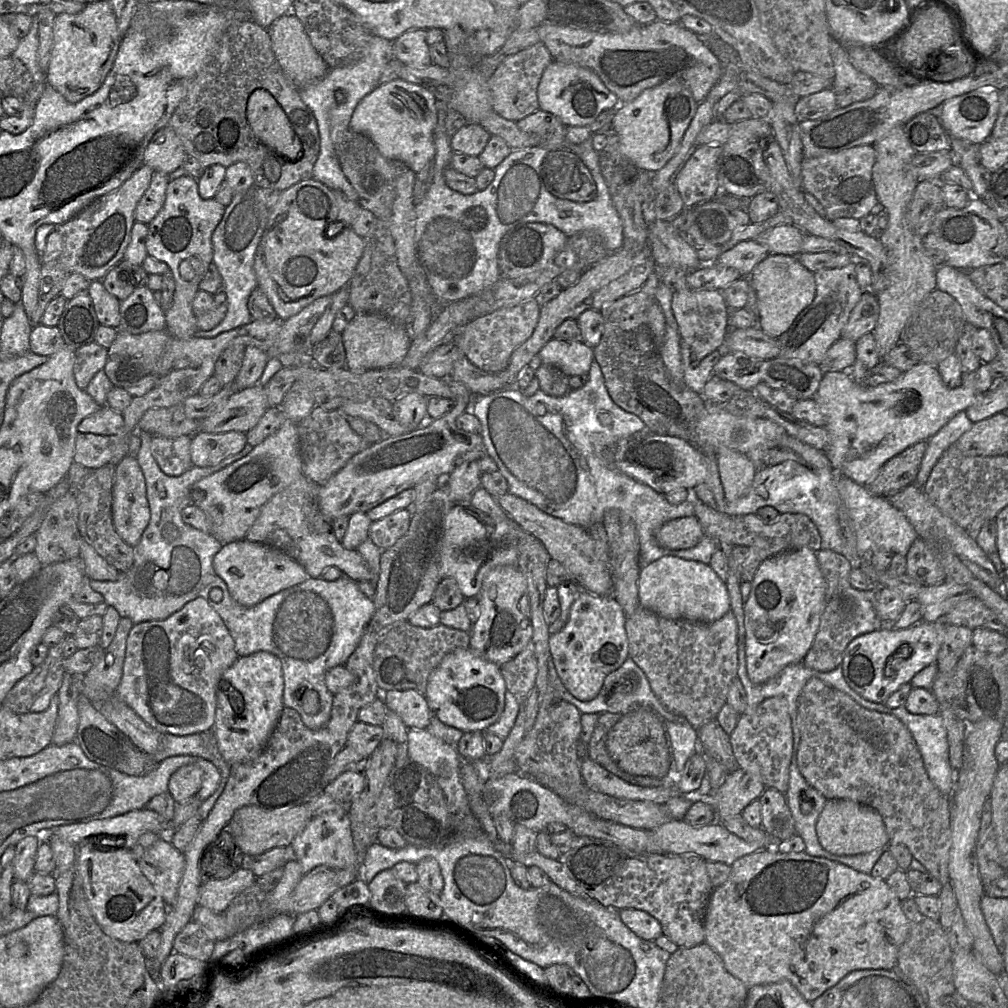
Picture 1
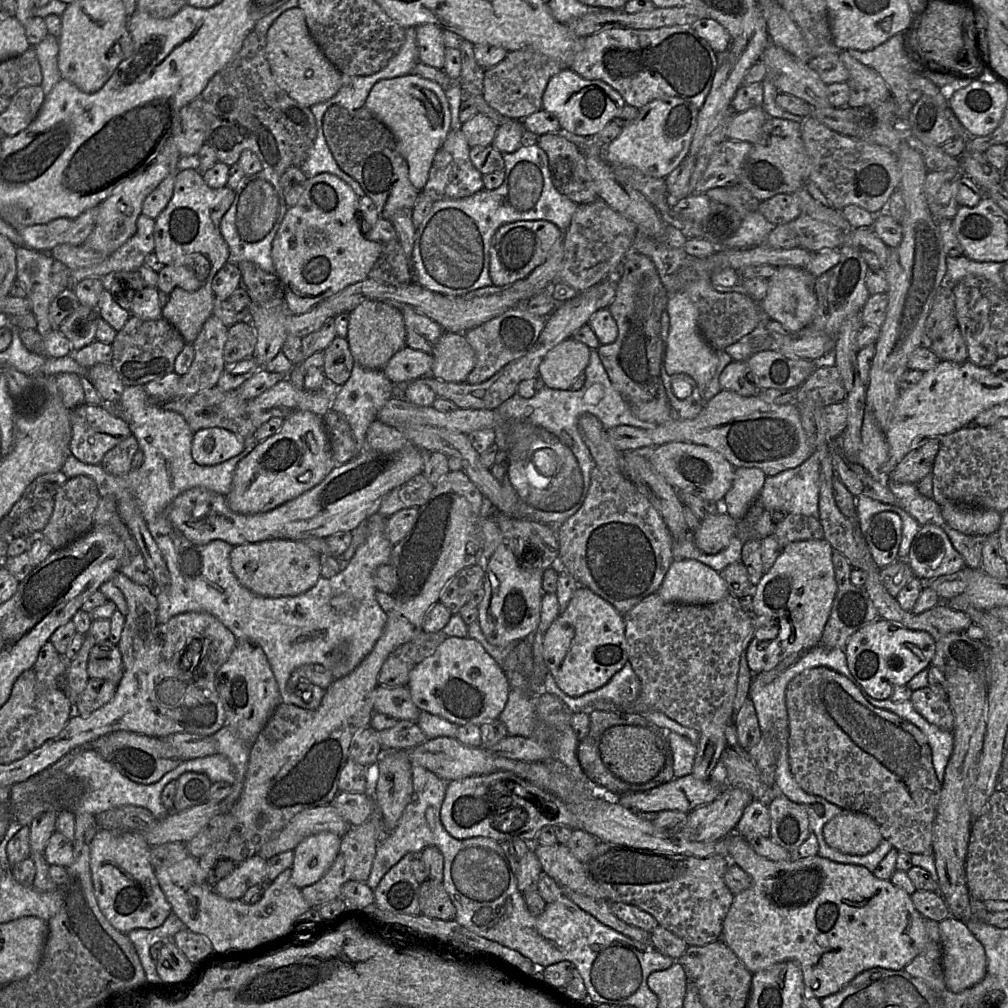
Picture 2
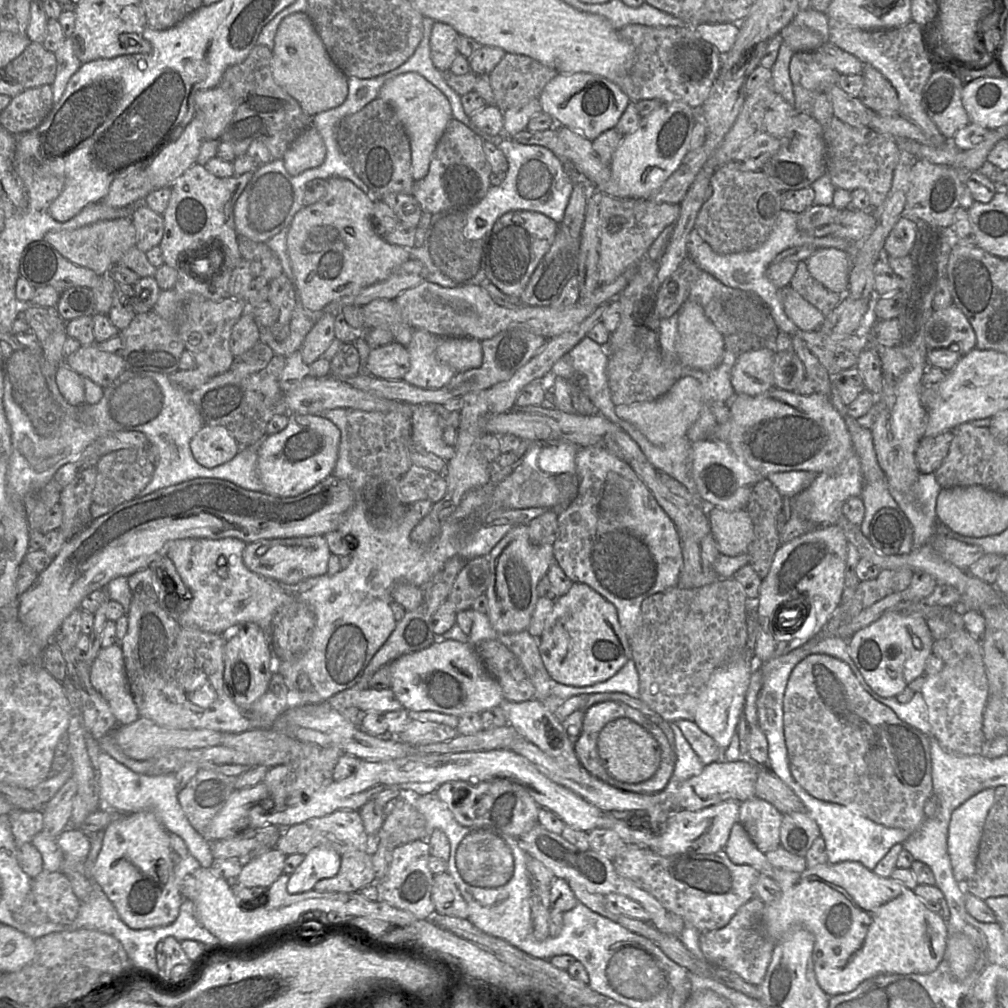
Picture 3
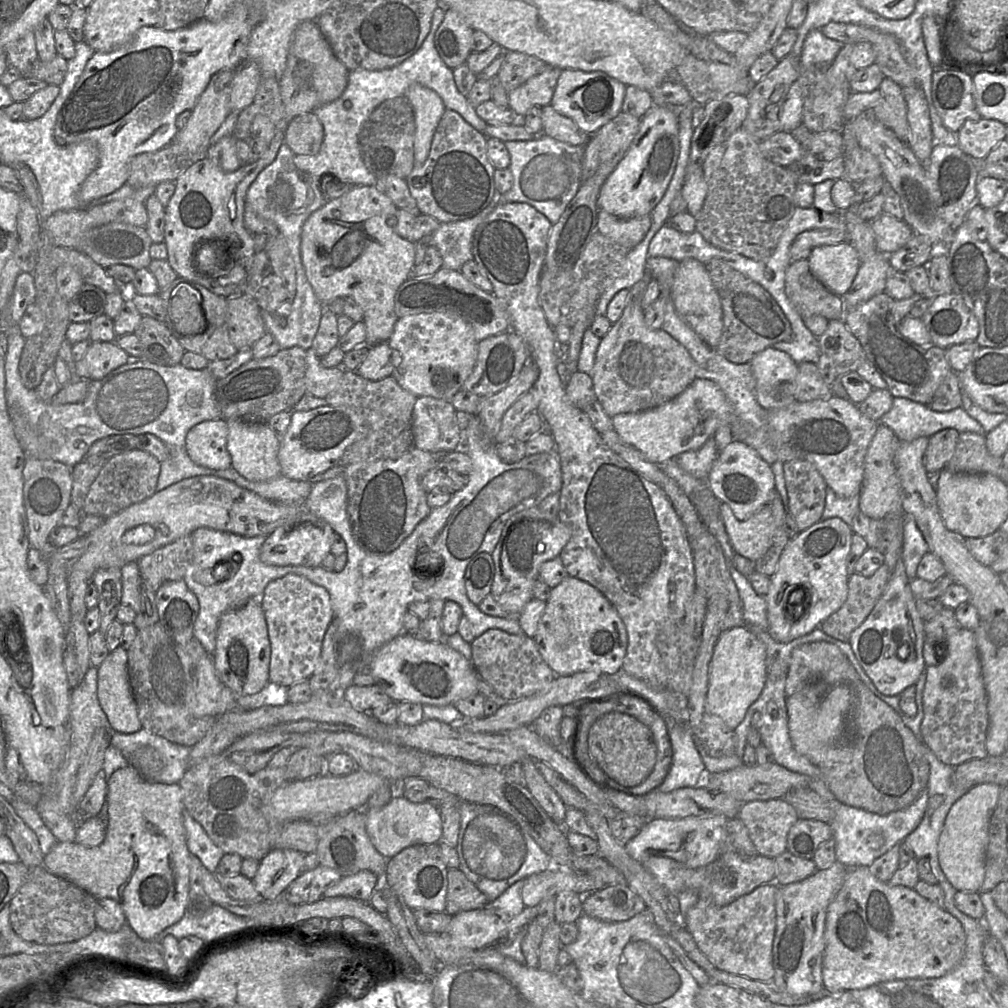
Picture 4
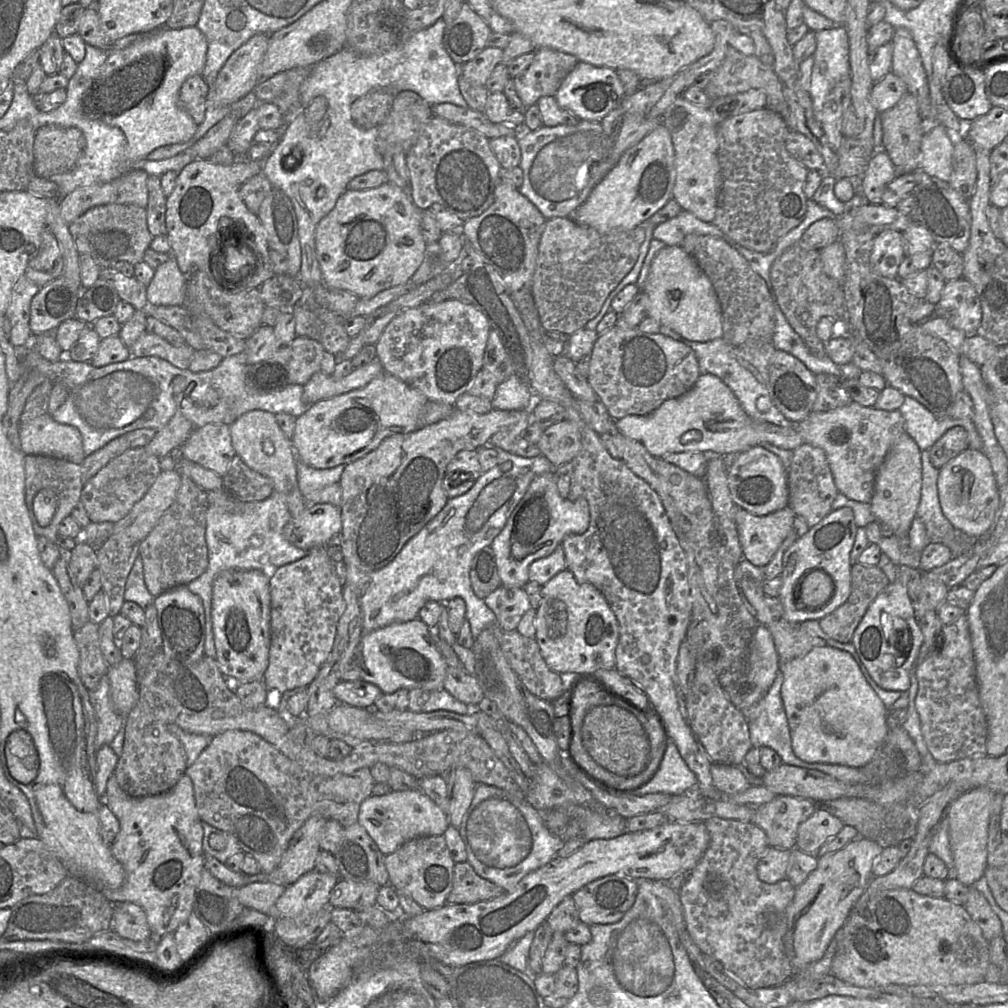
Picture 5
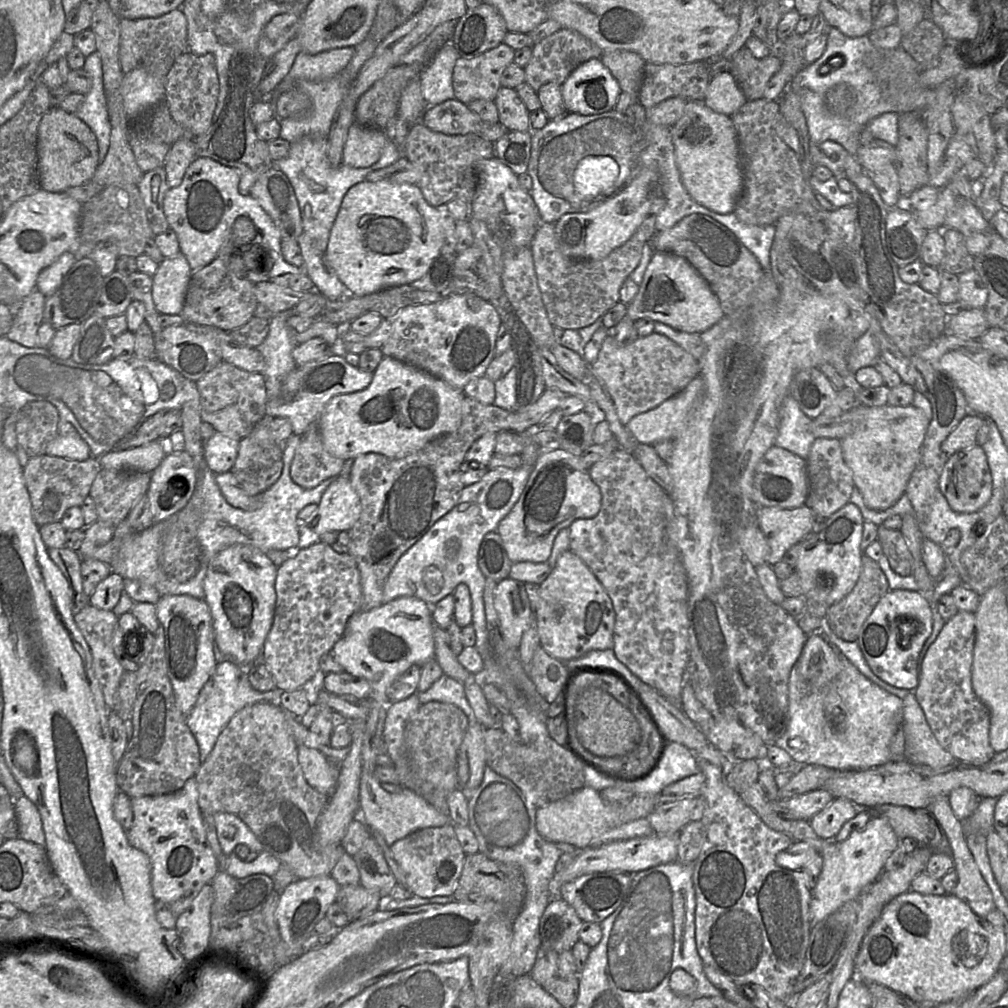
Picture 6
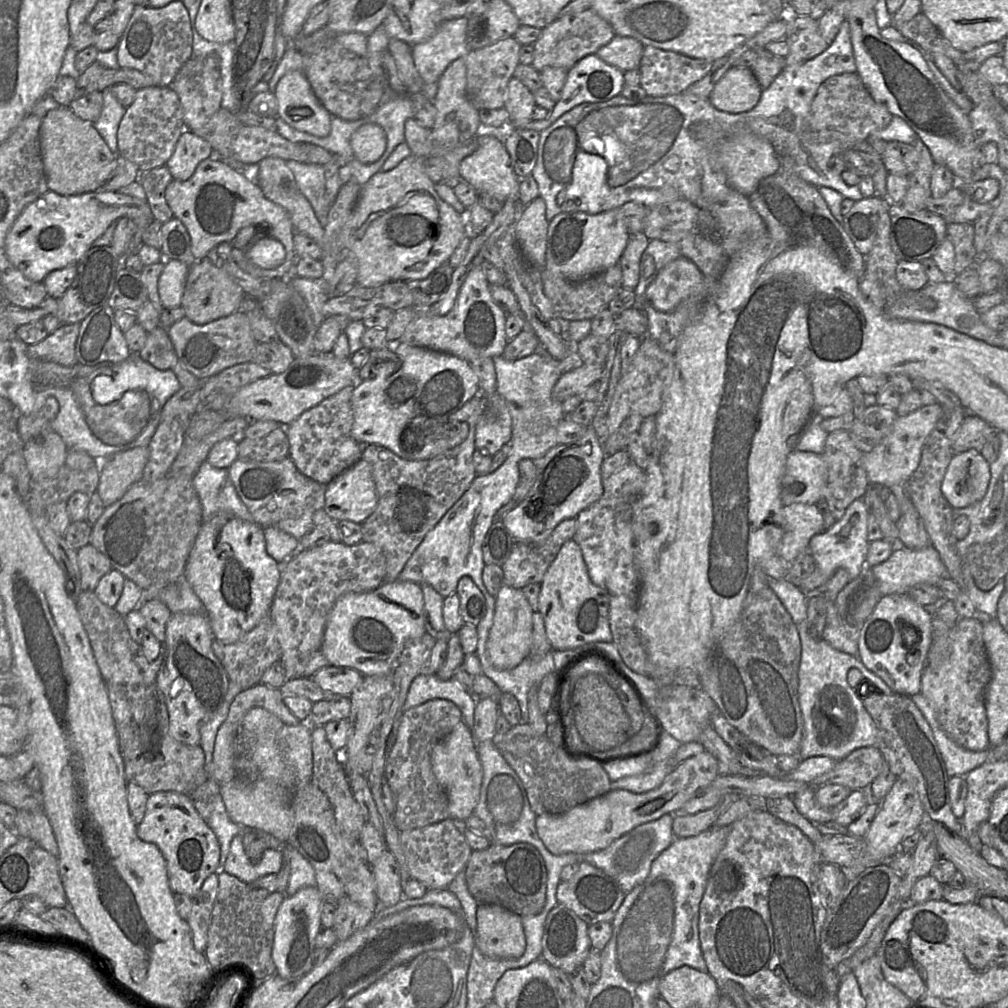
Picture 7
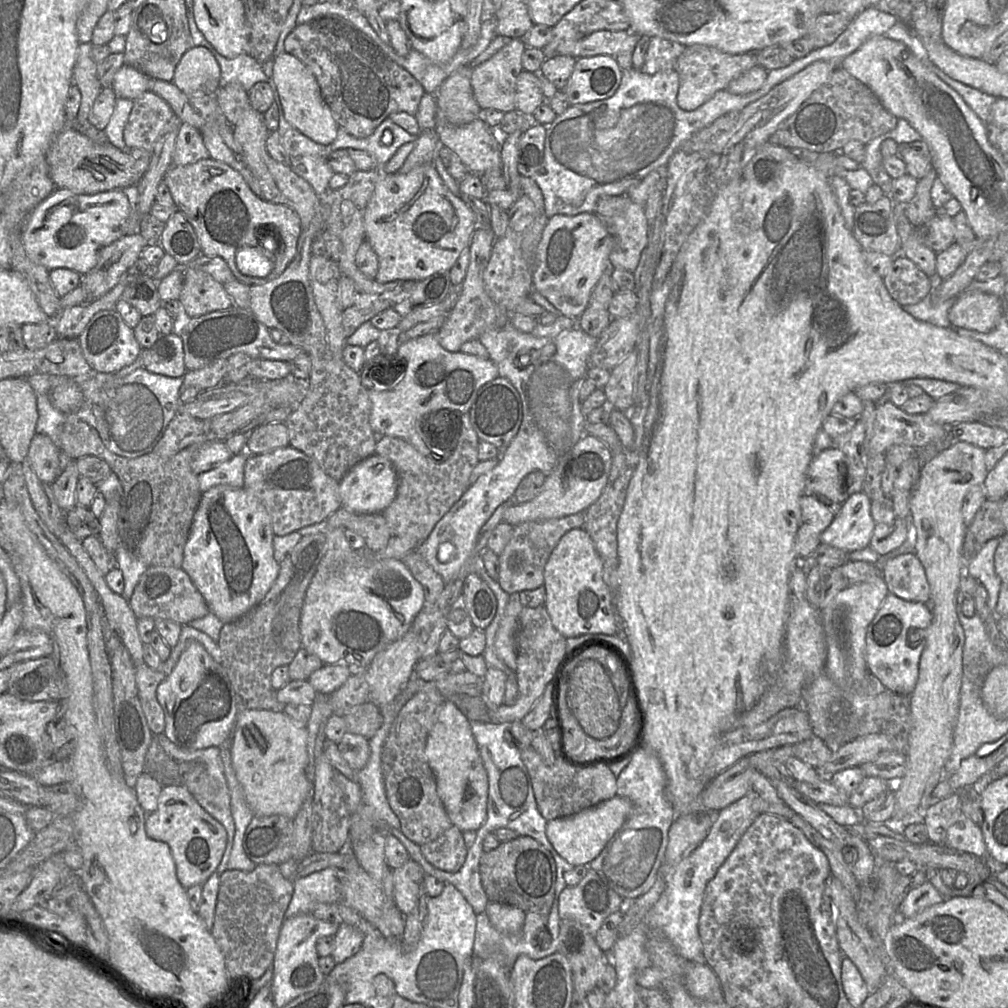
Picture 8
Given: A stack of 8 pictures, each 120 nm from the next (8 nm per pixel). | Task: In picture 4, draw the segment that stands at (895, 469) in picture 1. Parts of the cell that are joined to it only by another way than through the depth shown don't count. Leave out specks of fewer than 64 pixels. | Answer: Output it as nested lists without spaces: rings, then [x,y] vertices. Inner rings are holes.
[[[956,429],[941,430],[928,438],[924,466],[928,473],[940,472],[951,460],[959,439]]]

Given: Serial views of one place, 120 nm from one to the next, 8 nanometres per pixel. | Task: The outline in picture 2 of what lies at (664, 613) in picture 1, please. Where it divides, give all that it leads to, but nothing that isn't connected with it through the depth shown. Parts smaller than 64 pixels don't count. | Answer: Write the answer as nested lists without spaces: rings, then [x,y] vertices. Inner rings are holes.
[[[674,560],[656,592],[674,603],[705,605],[723,599],[728,592],[721,574],[696,560]]]

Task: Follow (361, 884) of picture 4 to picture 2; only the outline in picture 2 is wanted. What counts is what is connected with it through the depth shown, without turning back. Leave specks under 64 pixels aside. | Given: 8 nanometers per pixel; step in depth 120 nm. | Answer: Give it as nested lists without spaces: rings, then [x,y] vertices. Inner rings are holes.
[[[378,808],[370,819],[361,825],[351,826],[342,837],[339,853],[330,869],[316,883],[301,889],[304,899],[312,908],[319,908],[326,903],[339,899],[342,886],[348,881],[355,880],[364,883],[367,881],[377,851],[375,831],[375,817],[377,813]]]

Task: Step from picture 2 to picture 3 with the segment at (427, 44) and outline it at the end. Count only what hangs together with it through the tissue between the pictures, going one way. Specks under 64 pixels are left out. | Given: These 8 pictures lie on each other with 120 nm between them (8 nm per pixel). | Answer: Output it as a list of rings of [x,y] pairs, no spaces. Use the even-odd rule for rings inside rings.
[[[443,22],[434,23],[430,35],[431,59],[440,71],[449,70],[459,53],[456,46],[458,35],[452,26]]]

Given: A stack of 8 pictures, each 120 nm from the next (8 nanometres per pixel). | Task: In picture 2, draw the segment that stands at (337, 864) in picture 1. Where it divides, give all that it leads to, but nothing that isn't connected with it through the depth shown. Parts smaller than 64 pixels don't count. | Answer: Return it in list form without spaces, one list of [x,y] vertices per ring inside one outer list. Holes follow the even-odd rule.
[[[323,831],[305,838],[294,851],[291,881],[302,889],[320,880],[333,865],[342,838]]]

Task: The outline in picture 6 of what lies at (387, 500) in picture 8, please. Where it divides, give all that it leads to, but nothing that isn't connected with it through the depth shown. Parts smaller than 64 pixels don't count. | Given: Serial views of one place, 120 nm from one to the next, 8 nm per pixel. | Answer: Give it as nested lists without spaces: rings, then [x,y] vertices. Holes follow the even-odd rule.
[[[338,475],[332,481],[332,483],[327,487],[327,489],[325,490],[325,492],[322,495],[320,503],[318,504],[318,510],[317,510],[318,521],[317,521],[317,524],[313,527],[312,522],[311,522],[312,517],[307,518],[302,522],[298,521],[299,532],[300,532],[300,527],[302,525],[308,525],[309,527],[311,527],[313,529],[313,531],[318,536],[318,540],[317,540],[317,542],[318,542],[319,536],[325,532],[328,532],[328,531],[340,532],[340,531],[350,530],[352,528],[352,526],[355,524],[355,522],[358,520],[360,513],[361,513],[360,500],[359,500],[357,493],[355,492],[355,490],[351,486],[349,476]]]

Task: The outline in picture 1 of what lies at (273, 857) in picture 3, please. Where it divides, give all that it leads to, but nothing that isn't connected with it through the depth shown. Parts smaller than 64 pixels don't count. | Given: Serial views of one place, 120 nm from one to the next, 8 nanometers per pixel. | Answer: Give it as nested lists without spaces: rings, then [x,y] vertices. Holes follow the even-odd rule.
[[[238,867],[223,879],[203,882],[198,897],[198,905],[214,913],[222,913],[231,901],[243,890],[257,881],[252,871]]]

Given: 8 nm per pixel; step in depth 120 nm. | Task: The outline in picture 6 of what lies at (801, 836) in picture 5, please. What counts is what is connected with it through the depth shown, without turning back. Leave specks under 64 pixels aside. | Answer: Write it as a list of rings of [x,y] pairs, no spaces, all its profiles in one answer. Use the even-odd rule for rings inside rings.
[[[836,798],[810,820],[814,833],[823,840],[833,840],[843,825],[856,816],[860,808],[845,798]]]

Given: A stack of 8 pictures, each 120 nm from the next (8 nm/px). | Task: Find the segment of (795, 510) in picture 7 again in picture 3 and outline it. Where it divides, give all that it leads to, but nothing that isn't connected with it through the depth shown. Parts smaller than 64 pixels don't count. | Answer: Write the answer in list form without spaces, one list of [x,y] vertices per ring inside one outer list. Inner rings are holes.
[[[715,506],[708,511],[707,518],[710,524],[710,534],[713,536],[720,554],[738,556],[747,553],[754,537],[754,528],[752,520],[745,509],[728,511]]]

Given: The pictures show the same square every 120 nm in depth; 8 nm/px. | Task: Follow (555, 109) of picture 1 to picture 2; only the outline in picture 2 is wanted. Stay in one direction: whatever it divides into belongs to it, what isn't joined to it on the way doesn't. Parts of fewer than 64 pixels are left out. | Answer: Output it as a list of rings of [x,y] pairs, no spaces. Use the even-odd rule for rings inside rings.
[[[570,68],[561,69],[547,83],[542,110],[554,114],[561,129],[579,136],[596,136],[626,105],[622,96],[601,80],[588,80]]]

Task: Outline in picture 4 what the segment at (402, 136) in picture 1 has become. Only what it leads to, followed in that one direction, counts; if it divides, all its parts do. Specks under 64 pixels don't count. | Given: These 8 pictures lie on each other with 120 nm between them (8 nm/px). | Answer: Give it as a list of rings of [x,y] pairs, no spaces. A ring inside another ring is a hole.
[[[413,83],[404,96],[415,114],[414,167],[426,161],[437,125],[446,109],[441,97],[432,89]]]

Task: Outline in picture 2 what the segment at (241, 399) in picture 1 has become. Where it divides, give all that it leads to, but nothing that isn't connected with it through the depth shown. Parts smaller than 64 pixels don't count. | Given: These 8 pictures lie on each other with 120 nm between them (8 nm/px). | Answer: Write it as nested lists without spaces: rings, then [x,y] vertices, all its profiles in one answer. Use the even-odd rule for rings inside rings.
[[[285,379],[248,401],[247,413],[257,428],[270,418],[285,419],[295,412],[308,411],[322,417],[332,409],[340,386],[329,382],[317,390],[307,391]]]

